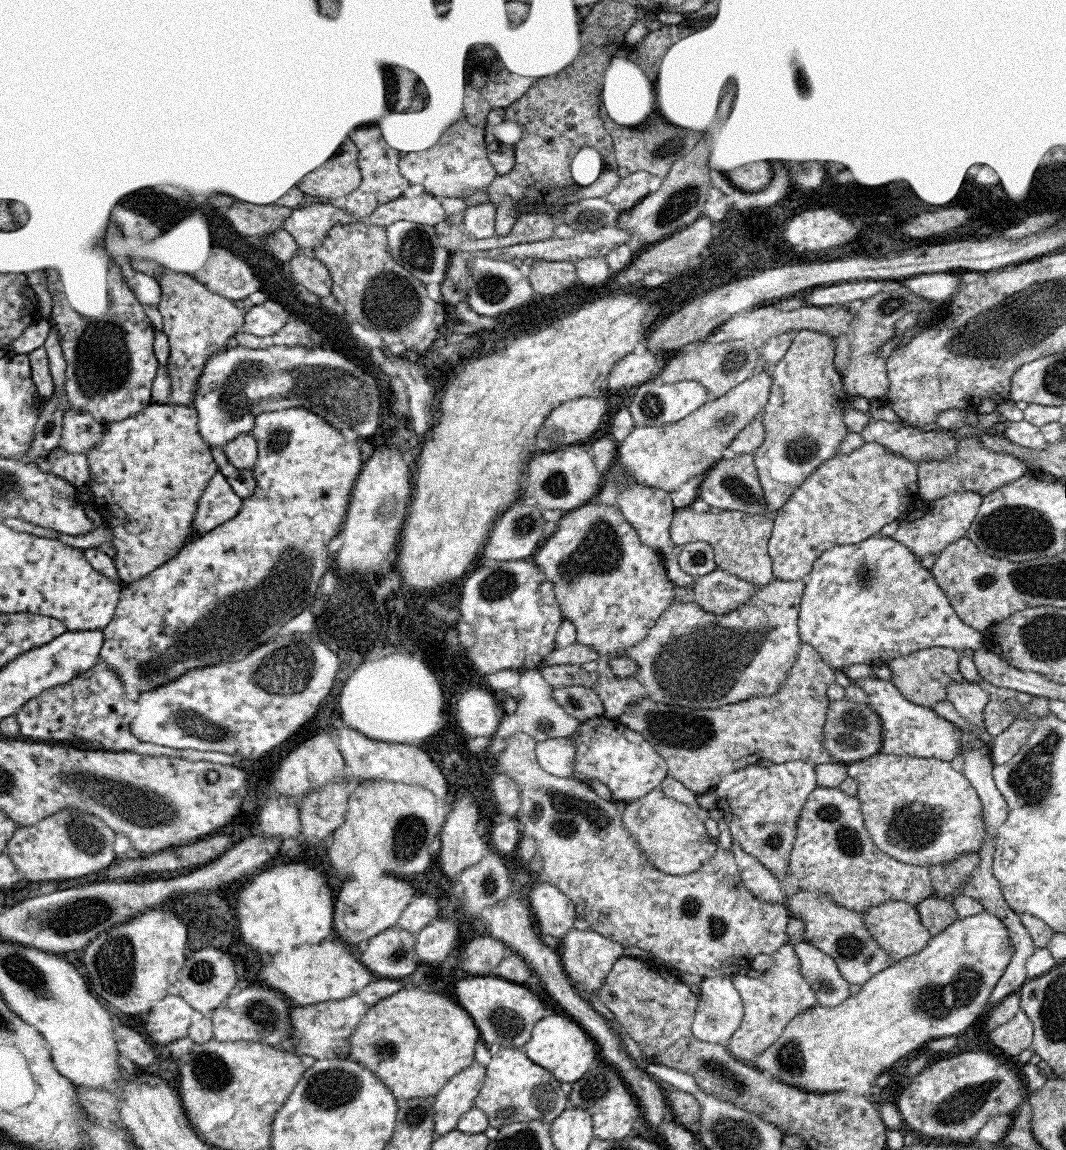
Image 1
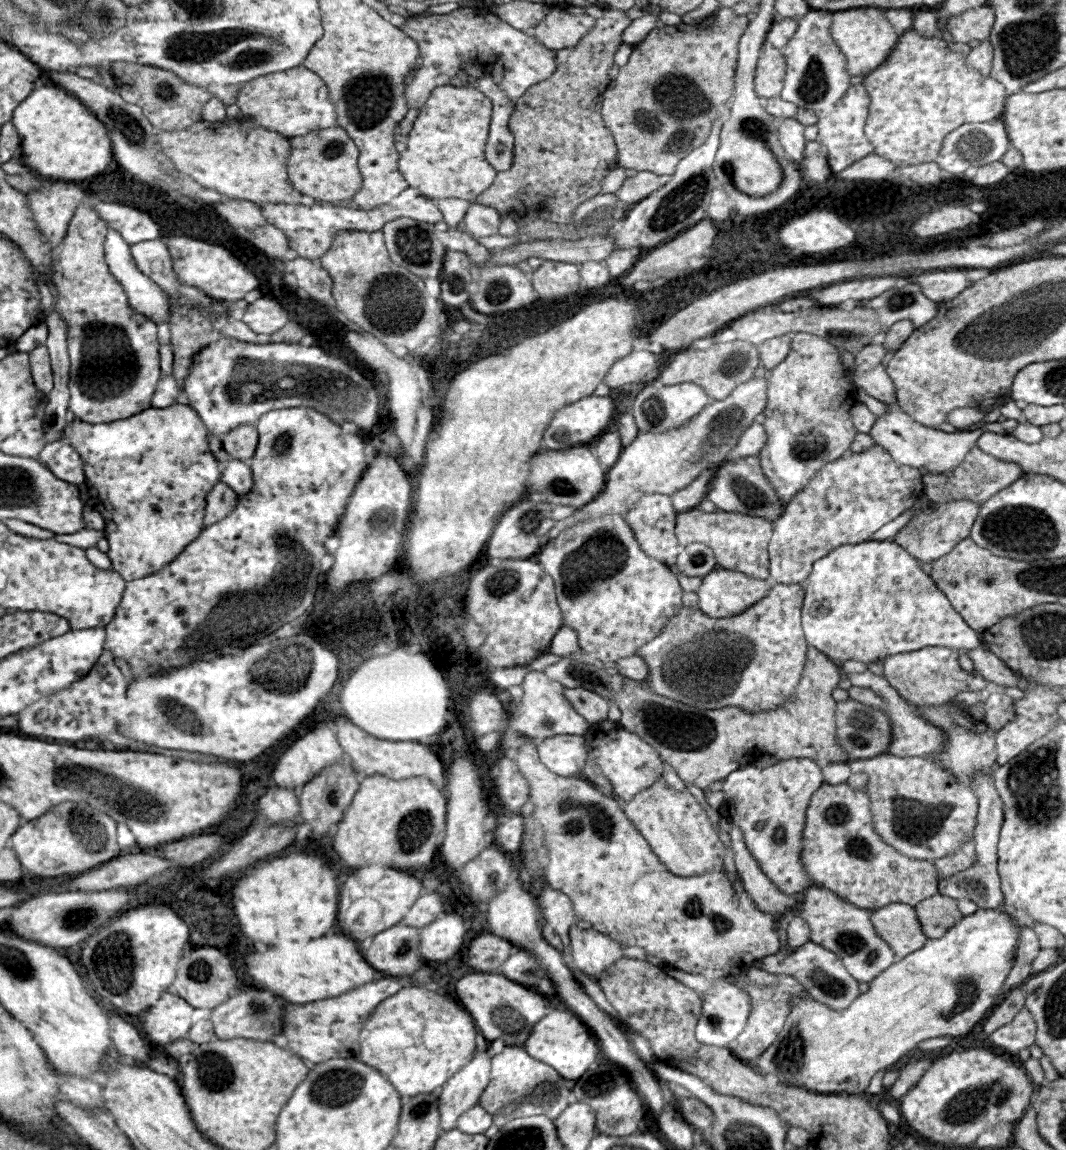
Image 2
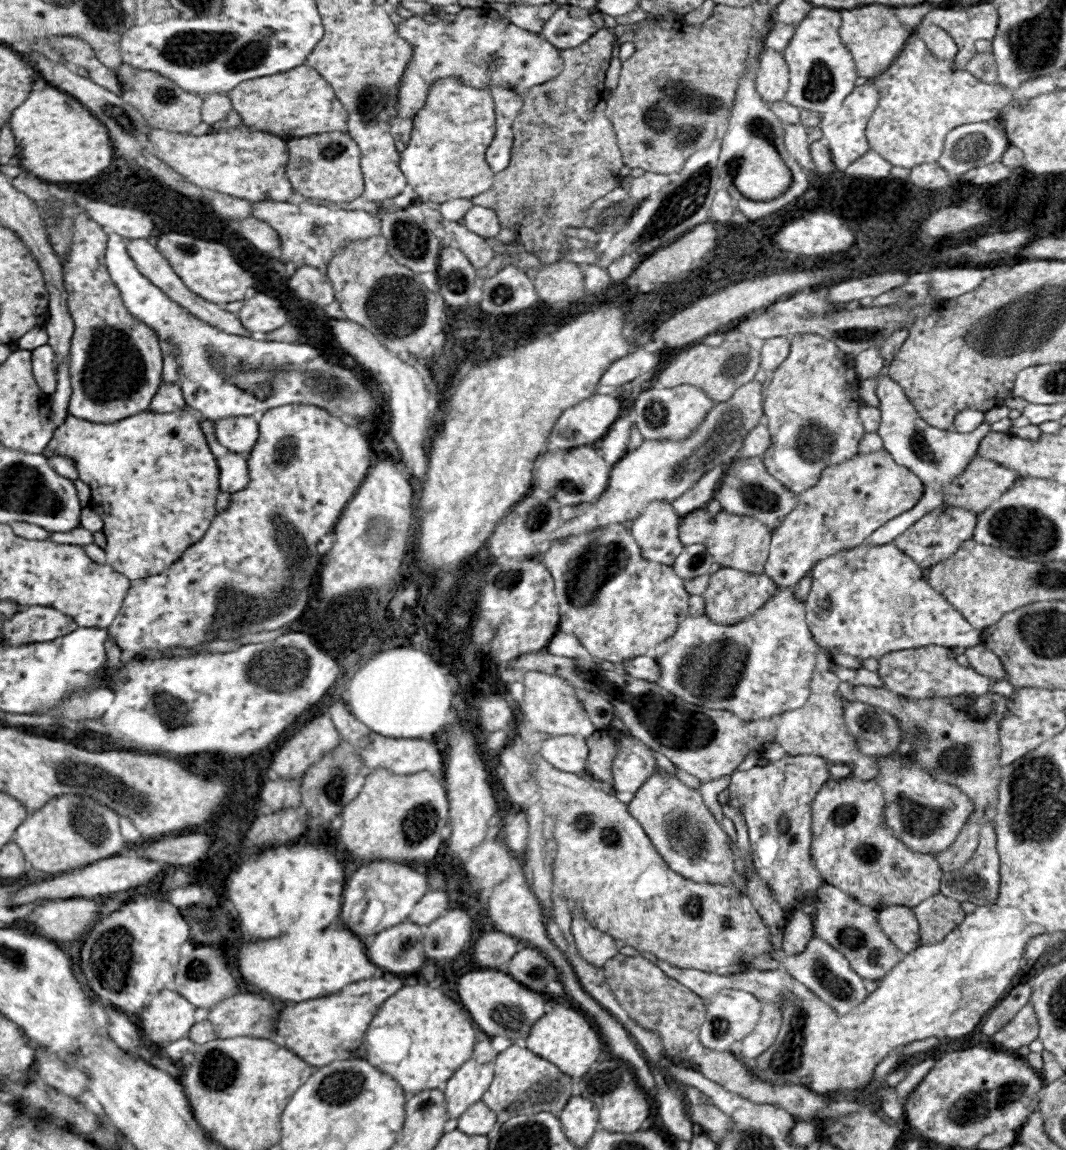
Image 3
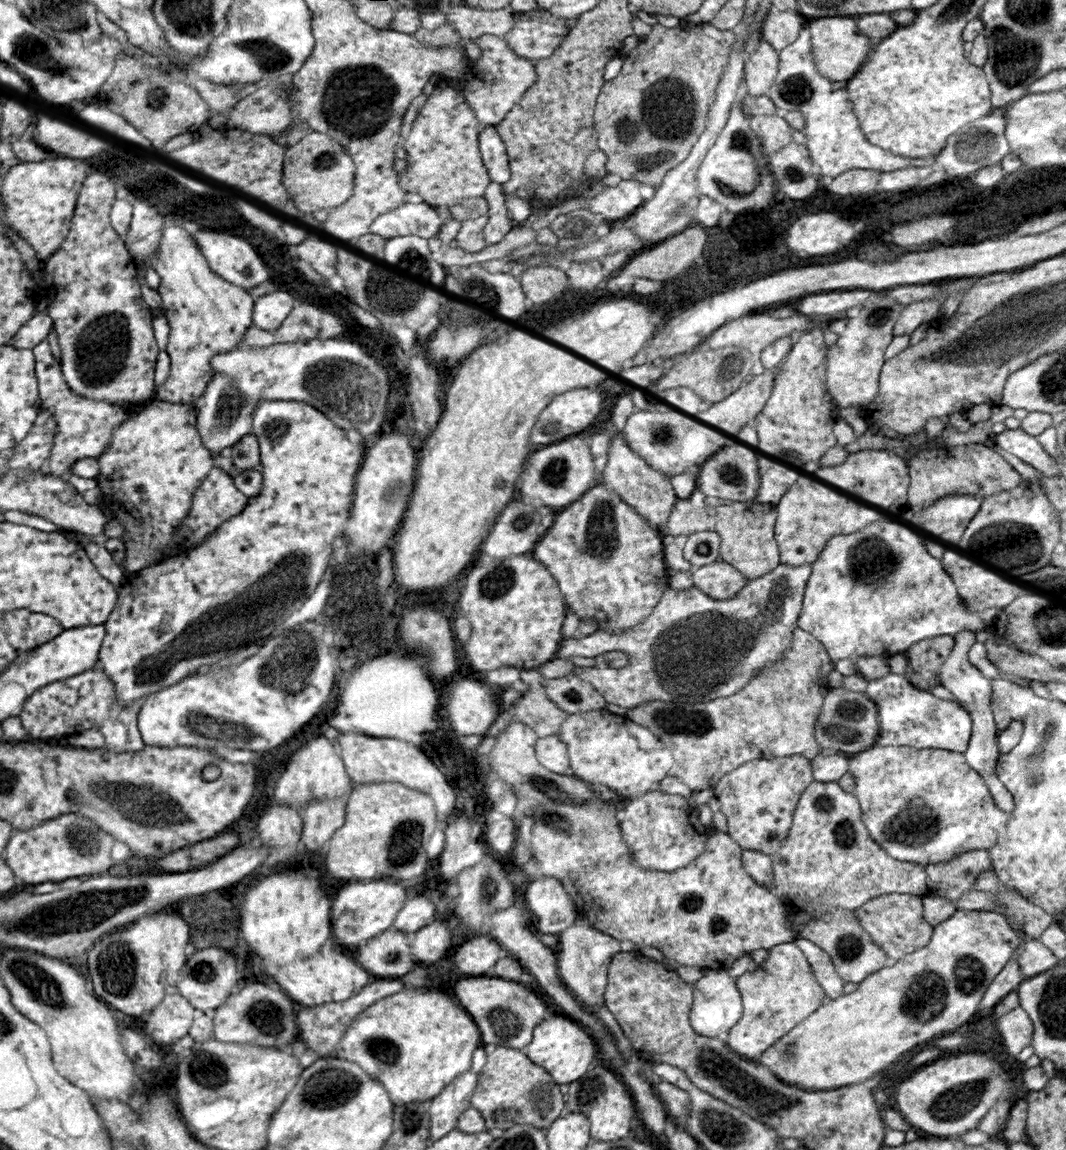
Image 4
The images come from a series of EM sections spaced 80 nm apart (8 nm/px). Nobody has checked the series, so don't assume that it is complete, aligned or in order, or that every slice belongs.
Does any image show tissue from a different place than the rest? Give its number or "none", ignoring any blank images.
none

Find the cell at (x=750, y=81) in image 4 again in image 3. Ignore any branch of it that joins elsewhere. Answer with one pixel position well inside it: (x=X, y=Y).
(x=772, y=83)

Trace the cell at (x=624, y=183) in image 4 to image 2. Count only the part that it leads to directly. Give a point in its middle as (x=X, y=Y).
(x=633, y=189)

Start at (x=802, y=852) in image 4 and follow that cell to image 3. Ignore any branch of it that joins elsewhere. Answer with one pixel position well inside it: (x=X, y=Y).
(x=851, y=848)

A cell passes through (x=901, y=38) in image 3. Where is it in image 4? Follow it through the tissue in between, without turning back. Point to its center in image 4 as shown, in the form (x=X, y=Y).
(x=839, y=48)

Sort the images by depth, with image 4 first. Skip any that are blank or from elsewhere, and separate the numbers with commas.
4, 1, 2, 3

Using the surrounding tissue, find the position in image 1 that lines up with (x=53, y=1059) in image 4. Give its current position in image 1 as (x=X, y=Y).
(x=53, y=1060)

